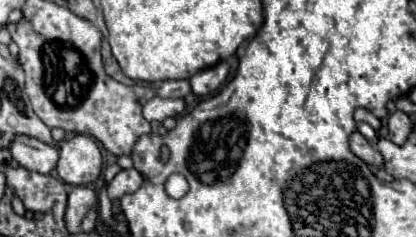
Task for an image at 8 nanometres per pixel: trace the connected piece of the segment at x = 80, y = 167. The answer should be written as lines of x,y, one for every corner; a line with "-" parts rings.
74,135
60,143
56,167
58,177
68,185
94,183
102,173
103,158
96,141
88,135

